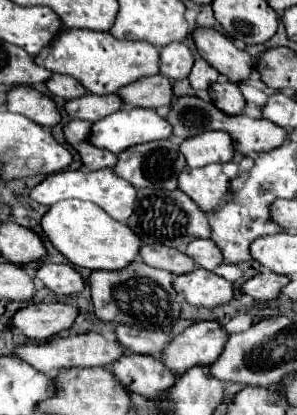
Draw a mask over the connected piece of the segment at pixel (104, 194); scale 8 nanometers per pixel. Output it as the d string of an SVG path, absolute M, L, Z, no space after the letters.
M111 168L97 170L97 172L91 172L91 170L65 170L65 172L57 172L57 174L47 176L41 184L37 184L29 192L29 196L31 196L31 200L35 200L39 204L45 204L45 206L53 206L55 202L65 200L65 198L89 200L89 202L101 206L113 220L125 222L131 216L131 210L133 210L135 188L129 182L117 178L117 174Z

